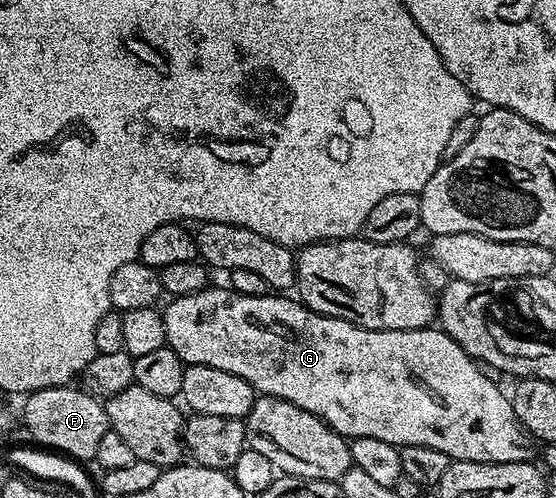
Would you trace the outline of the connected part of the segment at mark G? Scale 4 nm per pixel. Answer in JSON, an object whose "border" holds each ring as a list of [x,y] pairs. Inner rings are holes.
{"border":[[[210,286],[199,290],[199,294],[187,294],[186,296],[174,296],[168,301],[169,305],[164,305],[163,315],[165,317],[165,342],[171,349],[175,350],[175,354],[179,354],[181,361],[188,365],[202,364],[203,366],[215,366],[215,370],[227,370],[231,374],[235,374],[239,378],[243,378],[251,385],[254,393],[263,396],[274,396],[280,400],[286,400],[291,402],[295,406],[299,406],[299,410],[307,410],[311,414],[315,414],[325,424],[333,428],[341,436],[346,438],[356,438],[362,436],[363,438],[380,438],[382,442],[391,442],[398,446],[431,446],[431,450],[443,450],[443,454],[449,456],[450,461],[454,460],[466,460],[467,462],[491,462],[492,464],[498,464],[499,462],[529,462],[534,459],[533,447],[535,447],[534,441],[531,439],[525,428],[515,418],[515,410],[513,409],[513,401],[508,395],[505,396],[500,391],[502,390],[495,382],[490,382],[488,378],[483,378],[483,374],[479,374],[479,363],[474,360],[472,356],[468,356],[463,350],[463,346],[459,346],[459,342],[455,342],[447,333],[442,332],[440,327],[430,326],[427,328],[420,328],[419,330],[391,330],[390,332],[380,332],[379,330],[367,330],[366,328],[360,328],[355,326],[351,322],[346,320],[340,320],[339,318],[331,318],[330,316],[324,316],[319,314],[315,310],[308,308],[306,304],[302,304],[300,299],[292,298],[288,300],[288,295],[285,294],[270,294],[267,296],[248,296],[247,294],[239,294],[234,292],[232,288],[228,286],[222,286],[222,288],[216,288],[216,286]]]}

